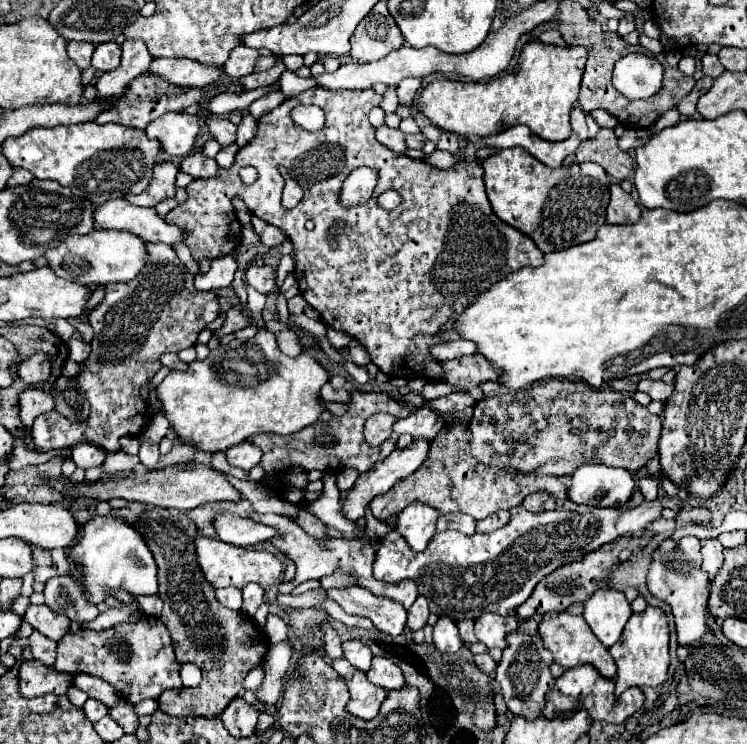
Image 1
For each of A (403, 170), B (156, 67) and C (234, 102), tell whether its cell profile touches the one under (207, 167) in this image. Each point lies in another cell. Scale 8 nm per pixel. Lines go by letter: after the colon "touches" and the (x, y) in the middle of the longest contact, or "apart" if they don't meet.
A: touches (208, 177)
B: apart
C: apart

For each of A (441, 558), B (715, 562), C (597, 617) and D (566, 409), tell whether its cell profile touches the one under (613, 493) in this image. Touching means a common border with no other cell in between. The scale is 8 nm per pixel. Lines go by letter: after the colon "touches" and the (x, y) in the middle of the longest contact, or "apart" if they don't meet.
A: touches (598, 507)
B: apart
C: apart
D: touches (605, 465)

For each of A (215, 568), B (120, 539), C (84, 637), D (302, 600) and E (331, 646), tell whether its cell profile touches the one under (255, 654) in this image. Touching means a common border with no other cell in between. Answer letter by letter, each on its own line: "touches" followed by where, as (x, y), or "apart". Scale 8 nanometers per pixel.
A: touches (199, 564)
B: touches (145, 543)
C: touches (171, 639)
D: apart
E: apart

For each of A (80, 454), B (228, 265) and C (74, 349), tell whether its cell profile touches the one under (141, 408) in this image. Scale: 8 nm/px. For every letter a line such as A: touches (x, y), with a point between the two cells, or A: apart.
A: touches (89, 443)
B: touches (194, 283)
C: touches (89, 355)

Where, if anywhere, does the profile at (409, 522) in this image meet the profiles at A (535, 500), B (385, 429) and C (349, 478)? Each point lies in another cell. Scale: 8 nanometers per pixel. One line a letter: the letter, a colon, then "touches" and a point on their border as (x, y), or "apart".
A: apart
B: apart
C: apart

